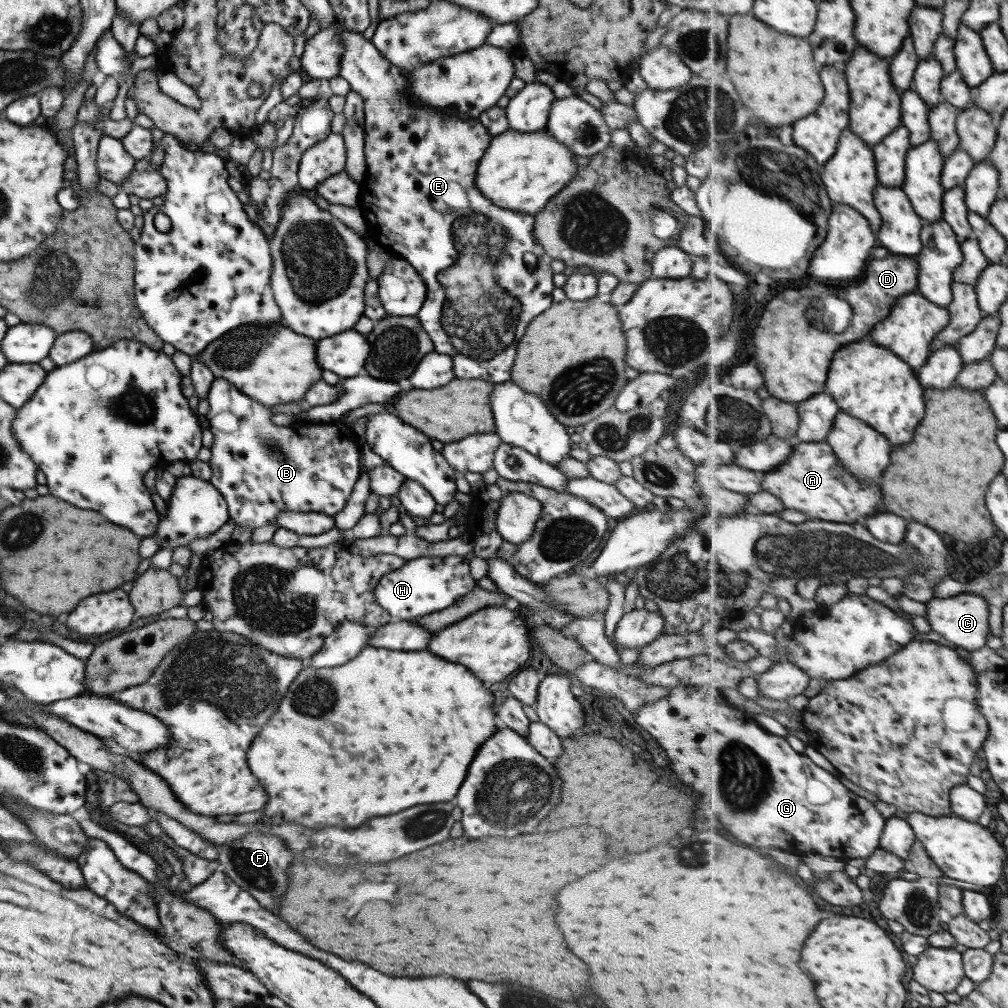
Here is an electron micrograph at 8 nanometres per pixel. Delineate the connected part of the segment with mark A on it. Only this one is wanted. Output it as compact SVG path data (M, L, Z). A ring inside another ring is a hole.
M827 441L799 444L783 466L765 474L763 490L775 494L785 504L785 508L801 510L809 518L829 522L857 522L859 518L873 514L879 506L877 502L881 502L881 488L865 486L855 476L851 476L851 472L839 464L839 458Z

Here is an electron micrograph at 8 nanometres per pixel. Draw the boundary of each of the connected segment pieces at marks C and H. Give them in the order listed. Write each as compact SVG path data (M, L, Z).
M975 592L961 593L947 598L933 598L926 604L926 619L933 631L941 634L945 640L968 651L979 650L987 644L987 634L991 634L991 610L985 596L979 596Z
M447 555L443 558L423 556L405 561L403 566L381 576L373 589L373 596L375 602L385 612L389 612L391 622L399 622L441 610L477 586L477 582L469 574L469 566L464 555Z

